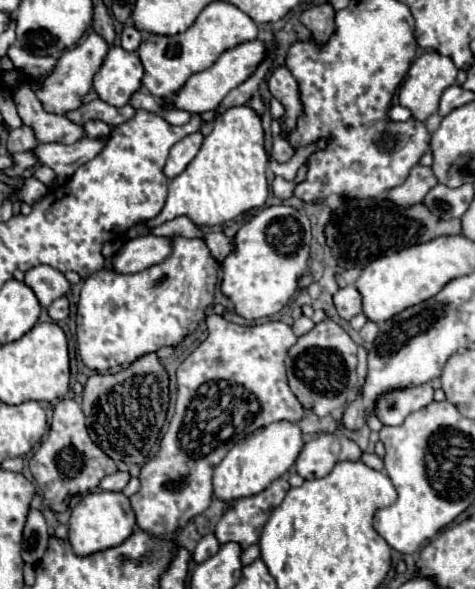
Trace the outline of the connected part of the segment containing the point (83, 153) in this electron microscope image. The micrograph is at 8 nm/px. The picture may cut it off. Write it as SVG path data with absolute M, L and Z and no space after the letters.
M108 136L104 138L82 138L74 144L40 144L34 154L38 158L38 164L46 164L56 172L58 184L66 184L72 174L92 158L96 158L102 148L106 146Z

